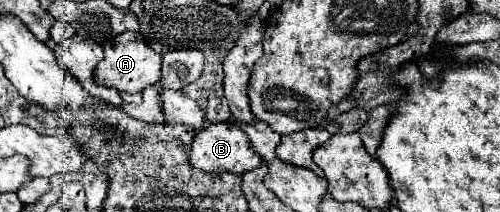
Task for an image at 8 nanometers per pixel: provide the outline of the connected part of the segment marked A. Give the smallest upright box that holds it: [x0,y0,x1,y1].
[93,31,161,93]

